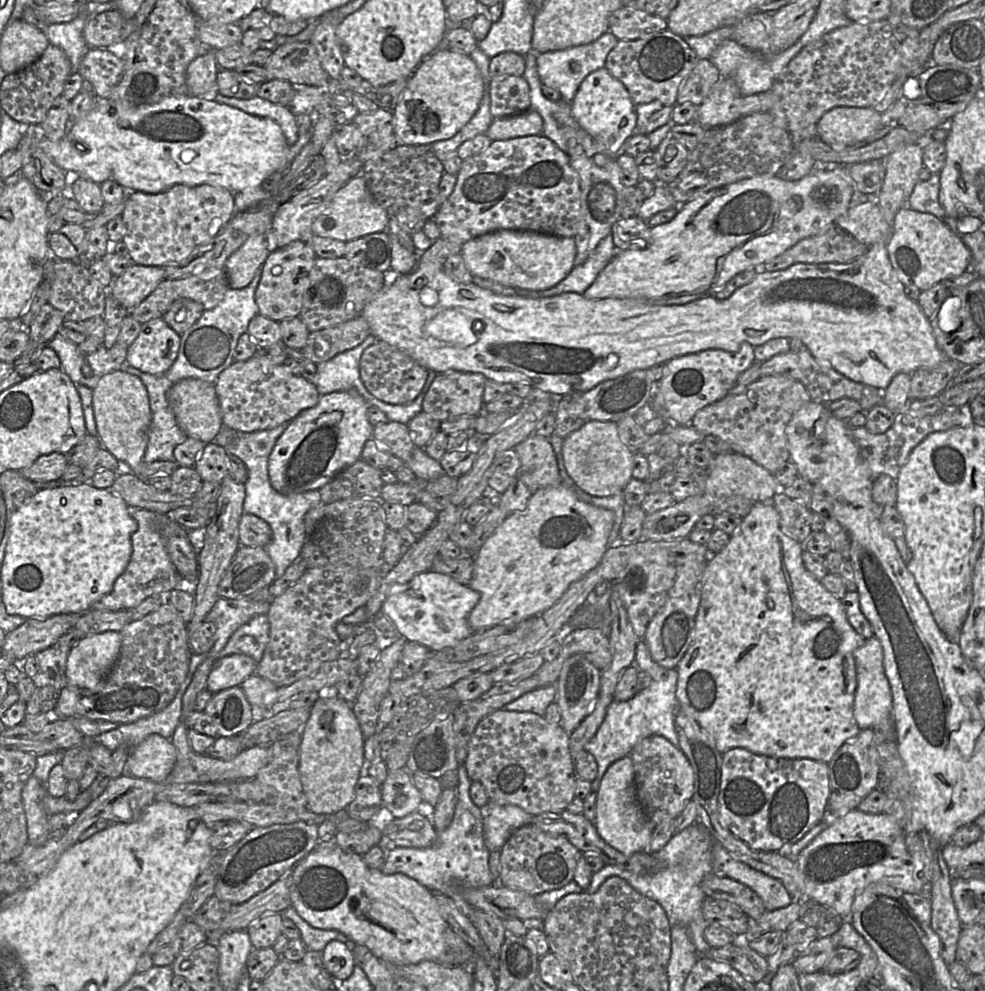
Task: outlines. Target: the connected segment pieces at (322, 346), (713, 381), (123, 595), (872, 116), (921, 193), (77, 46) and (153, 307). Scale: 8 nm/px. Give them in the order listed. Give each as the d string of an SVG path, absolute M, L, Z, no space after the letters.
M359 316L333 327L310 332L301 352L303 358L319 364L358 346L369 335L367 320Z
M747 342L736 352L707 349L672 358L664 364L662 379L652 382L650 407L657 417L676 425L689 425L699 410L727 396L739 375L754 362L754 347Z
M130 508L130 515L138 528L131 537L132 555L124 572L116 579L112 590L95 602L88 611L118 611L132 609L144 599L170 592L184 579L170 560L163 538L156 531L156 513L143 508Z
M835 107L827 111L816 124L816 136L835 150L841 150L867 140L882 128L881 114L873 108Z
M932 173L930 179L926 181L918 181L908 199L908 206L918 212L929 213L945 223L945 218L950 217L946 214L946 211L939 202L939 190L940 190L940 174Z
M83 4L82 12L72 21L51 24L42 29L49 42L66 53L72 65L72 73L78 73L82 58L91 49L83 36L83 29L87 20L88 4Z
M208 268L188 277L163 280L146 299L130 311L130 314L143 324L154 318L162 317L173 302L180 298L191 299L200 303L204 310L210 310L223 300L228 289L229 284L225 268Z

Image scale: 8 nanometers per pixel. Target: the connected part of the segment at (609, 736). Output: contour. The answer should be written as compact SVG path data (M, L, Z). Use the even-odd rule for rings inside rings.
M644 639L637 643L635 660L638 664L638 670L650 674L652 677L651 684L627 701L612 701L596 734L584 746L584 750L592 754L597 762L597 776L592 782L591 790L596 793L609 766L629 755L632 749L644 738L651 735L660 735L669 740L674 746L679 747L679 737L675 726L675 718L680 709L676 698L677 669L665 668L655 662Z

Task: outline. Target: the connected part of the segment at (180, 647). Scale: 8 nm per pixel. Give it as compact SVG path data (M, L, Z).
M171 604L132 621L121 630L118 660L105 678L94 688L67 684L60 692L54 713L68 718L82 715L117 724L132 723L155 714L175 698L187 677L192 656L185 622Z

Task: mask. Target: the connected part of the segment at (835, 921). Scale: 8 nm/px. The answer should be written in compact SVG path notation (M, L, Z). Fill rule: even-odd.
M814 900L801 901L800 904L799 919L811 927L818 938L832 936L845 921L834 910Z

